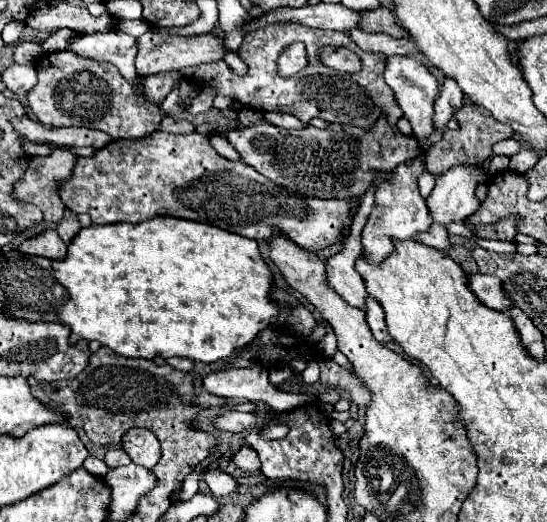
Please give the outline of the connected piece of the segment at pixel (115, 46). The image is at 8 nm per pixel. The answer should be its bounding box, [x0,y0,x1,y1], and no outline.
[70,31,138,91]

